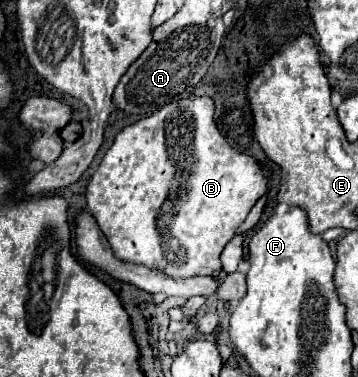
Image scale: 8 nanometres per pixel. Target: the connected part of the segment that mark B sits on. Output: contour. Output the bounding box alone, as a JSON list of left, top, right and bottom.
[86,96,268,278]

